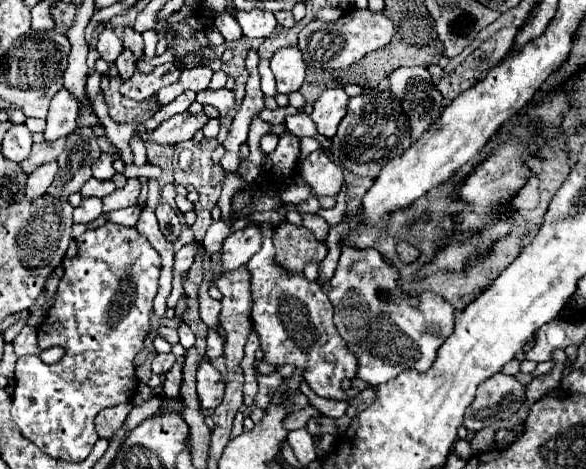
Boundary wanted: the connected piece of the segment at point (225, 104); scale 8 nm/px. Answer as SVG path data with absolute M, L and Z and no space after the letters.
M205 88L201 92L197 92L197 102L203 106L213 106L219 110L219 114L225 118L233 108L235 108L235 92L221 88L221 90L213 90L213 88Z

